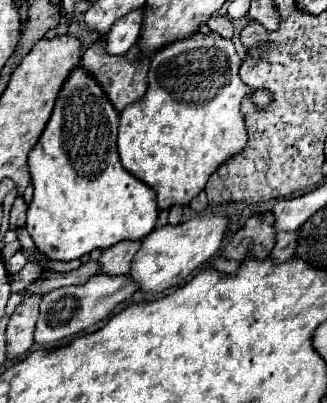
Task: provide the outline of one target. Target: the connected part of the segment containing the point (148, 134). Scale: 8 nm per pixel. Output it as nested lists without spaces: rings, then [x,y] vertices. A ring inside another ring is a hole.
[[[196,33],[190,39],[182,39],[182,41],[176,41],[168,47],[164,47],[162,51],[158,51],[152,57],[150,71],[148,71],[148,91],[146,91],[146,95],[138,101],[138,105],[128,105],[120,113],[120,129],[118,129],[118,155],[120,155],[120,161],[122,161],[122,165],[126,167],[128,173],[132,173],[136,179],[140,179],[142,183],[146,183],[148,187],[152,187],[156,191],[160,209],[170,209],[172,205],[188,205],[206,187],[206,181],[210,179],[210,175],[214,171],[218,171],[218,167],[224,165],[228,161],[228,157],[242,153],[242,149],[246,147],[248,133],[246,133],[242,111],[240,111],[240,101],[246,95],[246,85],[238,77],[238,67],[240,67],[240,59],[236,55],[236,49],[234,49],[232,41],[222,39],[218,33],[210,33],[206,37],[202,33]]]

